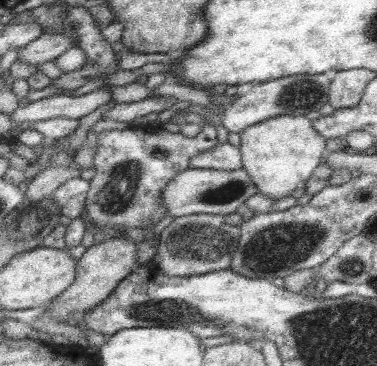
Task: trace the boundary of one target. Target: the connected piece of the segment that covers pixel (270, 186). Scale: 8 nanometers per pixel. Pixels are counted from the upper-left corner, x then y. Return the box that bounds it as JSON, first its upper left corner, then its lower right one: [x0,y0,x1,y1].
[238,115,327,201]

